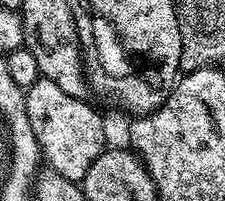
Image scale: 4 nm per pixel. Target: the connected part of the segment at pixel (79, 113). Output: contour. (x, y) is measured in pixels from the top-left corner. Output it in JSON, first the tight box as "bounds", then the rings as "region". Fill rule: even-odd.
{"bounds":[26,76,106,182],"region":[[[40,76],[26,90],[26,115],[30,119],[30,131],[34,131],[34,139],[40,145],[40,152],[47,168],[58,171],[66,179],[83,182],[86,171],[90,171],[90,163],[98,159],[98,155],[106,148],[104,142],[104,121],[100,113],[82,97],[66,95],[50,79]]]}

